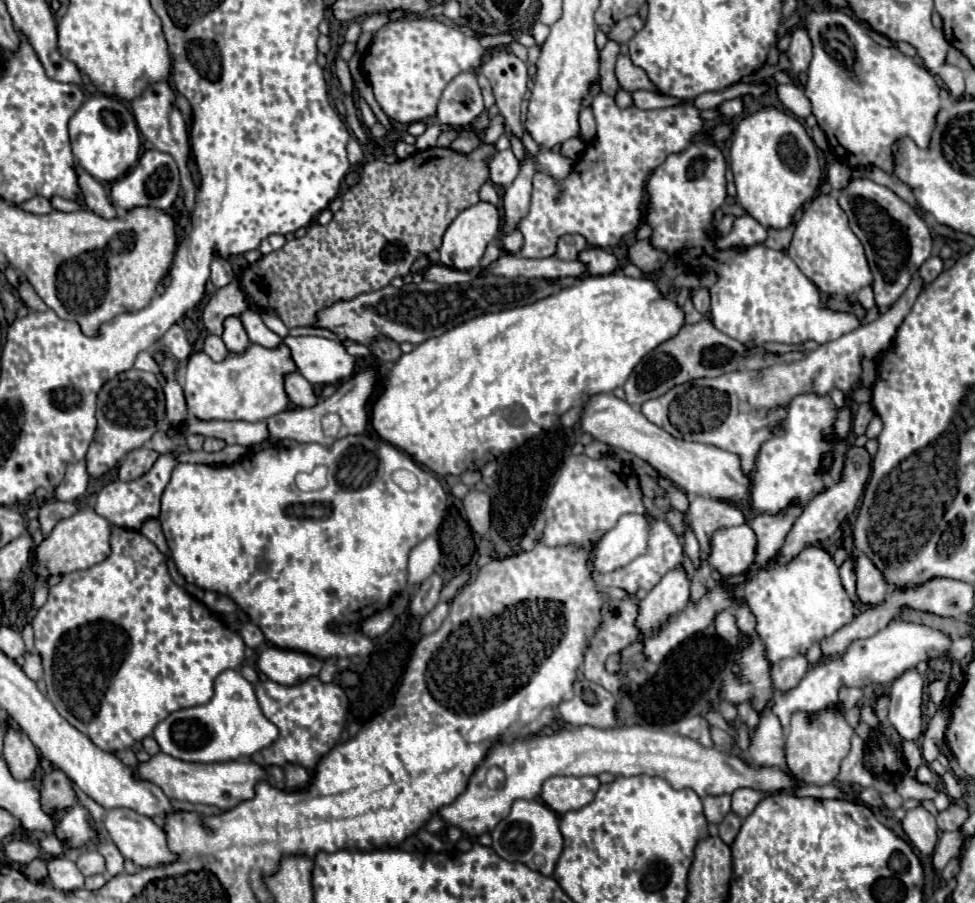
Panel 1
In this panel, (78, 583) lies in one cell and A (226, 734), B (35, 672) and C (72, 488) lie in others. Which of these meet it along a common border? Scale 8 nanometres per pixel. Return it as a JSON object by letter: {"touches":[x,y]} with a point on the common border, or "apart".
{"A":{"touches":[195,705]},"B":{"touches":[40,663]},"C":"apart"}

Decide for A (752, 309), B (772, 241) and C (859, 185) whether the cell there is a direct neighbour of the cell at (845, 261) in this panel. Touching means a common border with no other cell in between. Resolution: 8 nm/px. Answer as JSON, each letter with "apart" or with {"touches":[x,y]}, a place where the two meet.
{"A":{"touches":[803,273]},"B":{"touches":[795,226]},"C":{"touches":[856,236]}}

